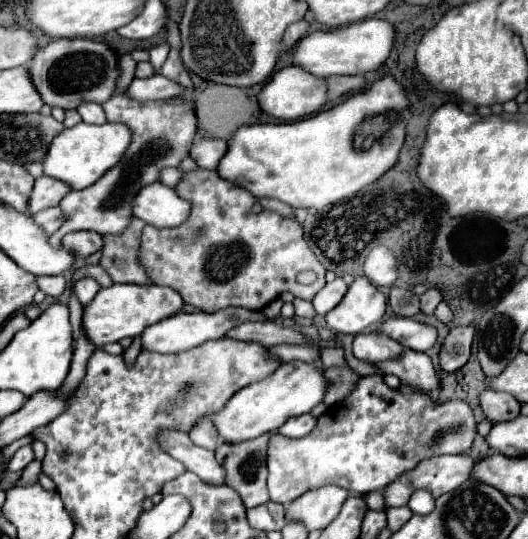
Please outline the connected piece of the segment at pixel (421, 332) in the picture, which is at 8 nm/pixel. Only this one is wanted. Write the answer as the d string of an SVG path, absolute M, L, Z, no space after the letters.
M395 316L395 318L385 320L377 328L377 332L383 334L383 336L393 338L401 346L411 348L415 352L429 350L435 344L435 340L437 340L437 330L433 326L415 322L411 318L401 318L401 316Z

